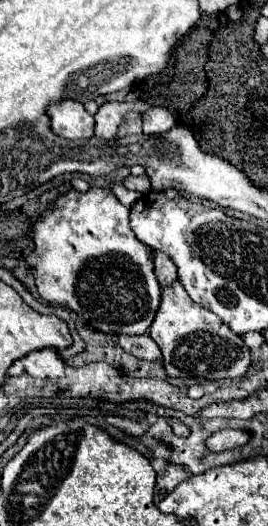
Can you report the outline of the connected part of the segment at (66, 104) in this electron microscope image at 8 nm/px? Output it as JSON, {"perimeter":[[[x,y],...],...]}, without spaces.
{"perimeter":[[[62,101],[50,107],[52,131],[64,139],[90,139],[94,133],[94,117],[86,113],[84,105],[78,101]]]}

